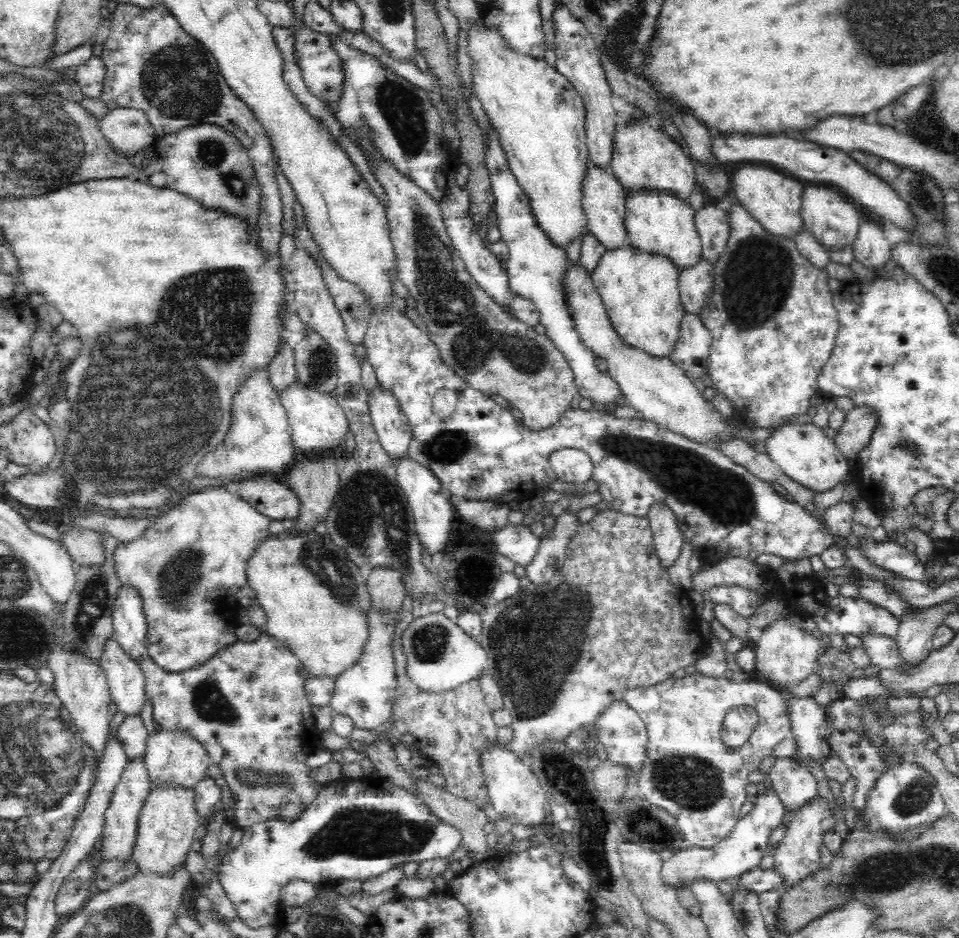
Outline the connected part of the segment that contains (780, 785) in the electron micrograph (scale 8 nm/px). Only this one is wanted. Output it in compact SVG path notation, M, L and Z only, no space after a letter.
M776 758L767 774L786 814L800 809L810 798L818 795L818 782L808 767L797 766L797 762L790 758Z

